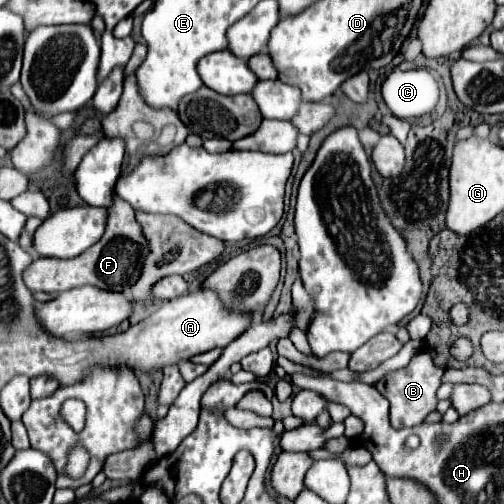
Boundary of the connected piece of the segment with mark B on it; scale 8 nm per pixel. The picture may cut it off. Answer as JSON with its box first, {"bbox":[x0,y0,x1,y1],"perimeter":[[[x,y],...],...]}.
{"bbox":[375,353,445,427],"perimeter":[[[417,353],[411,363],[399,371],[385,375],[375,387],[391,403],[391,425],[393,427],[413,427],[425,421],[425,417],[437,409],[437,389],[441,387],[445,369],[437,367],[429,353]]]}

